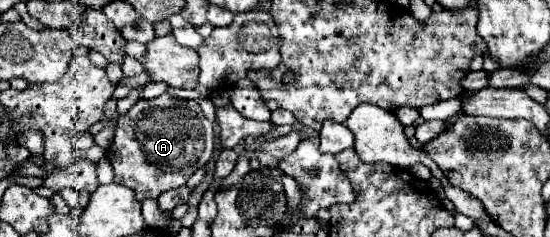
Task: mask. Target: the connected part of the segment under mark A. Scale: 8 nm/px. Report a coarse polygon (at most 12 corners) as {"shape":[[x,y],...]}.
{"shape":[[169,95],[137,101],[107,149],[137,201],[185,185],[213,125]]}

